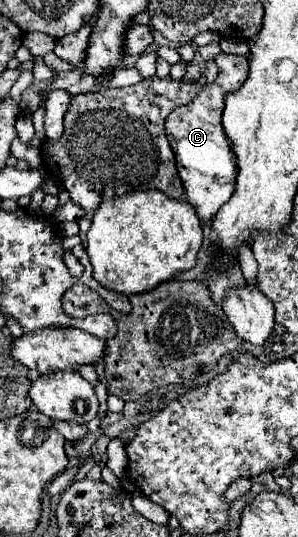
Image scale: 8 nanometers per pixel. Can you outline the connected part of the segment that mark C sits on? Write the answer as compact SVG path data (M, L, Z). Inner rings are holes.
M218 54L214 62L220 68L220 76L216 78L216 82L204 86L196 100L176 108L166 118L166 134L176 154L176 168L186 190L186 202L190 202L190 206L196 210L196 216L200 218L202 224L210 222L214 218L214 212L218 212L218 208L226 204L226 200L230 200L230 196L236 190L234 186L238 164L232 144L228 142L228 136L224 134L222 128L222 110L224 98L230 92L238 90L248 76L248 62L244 56Z

